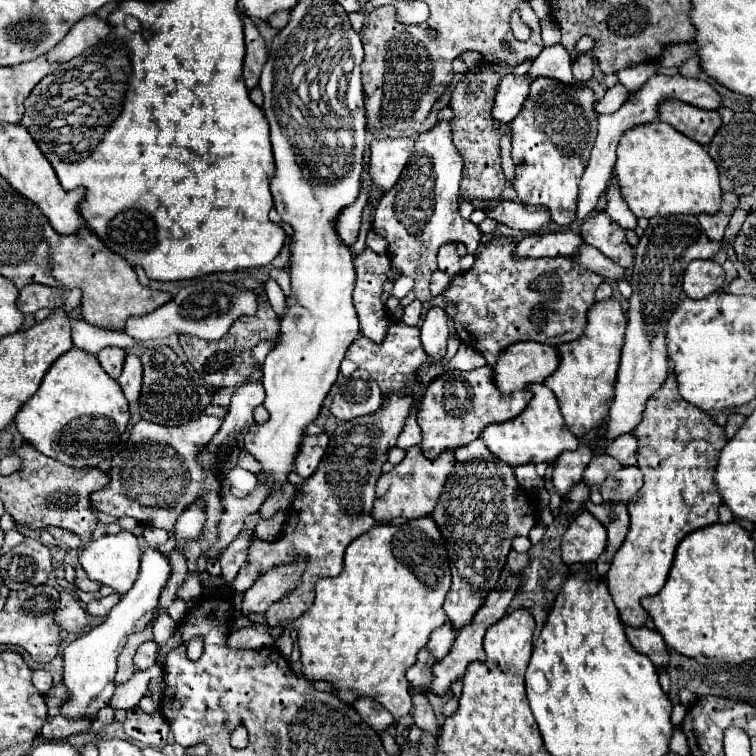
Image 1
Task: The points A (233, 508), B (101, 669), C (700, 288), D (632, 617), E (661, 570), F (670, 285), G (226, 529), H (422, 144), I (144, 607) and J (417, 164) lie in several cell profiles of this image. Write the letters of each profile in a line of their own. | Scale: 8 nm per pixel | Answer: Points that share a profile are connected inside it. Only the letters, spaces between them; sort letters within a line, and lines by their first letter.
A G
B I
C
D E
F
H J

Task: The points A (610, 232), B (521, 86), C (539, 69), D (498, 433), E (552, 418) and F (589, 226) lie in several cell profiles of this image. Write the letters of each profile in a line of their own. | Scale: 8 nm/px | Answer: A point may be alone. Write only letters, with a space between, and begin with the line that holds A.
A F
B
C
D E

